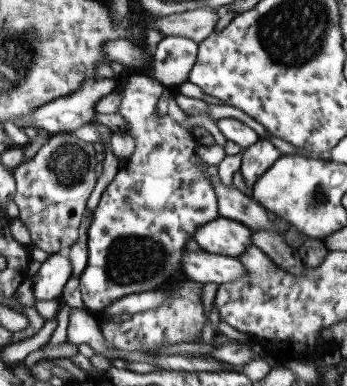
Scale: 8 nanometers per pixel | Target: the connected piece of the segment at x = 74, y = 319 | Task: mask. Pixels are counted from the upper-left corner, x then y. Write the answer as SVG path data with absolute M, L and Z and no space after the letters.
M71 308L66 326L66 342L68 344L88 344L91 353L99 353L110 359L109 346L102 339L97 321L85 310Z

